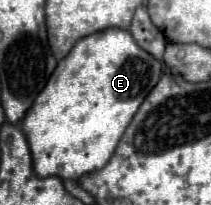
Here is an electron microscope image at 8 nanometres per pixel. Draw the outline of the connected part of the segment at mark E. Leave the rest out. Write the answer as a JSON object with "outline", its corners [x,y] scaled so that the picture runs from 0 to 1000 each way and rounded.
{"outline":[[[502,137],[464,166],[427,166],[351,215],[332,263],[294,283],[237,371],[209,439],[171,468],[152,527],[123,546],[104,585],[104,644],[123,654],[161,839],[190,868],[284,859],[294,878],[370,878],[389,849],[464,829],[502,810],[521,761],[540,751],[597,615],[635,576],[645,537],[682,498],[692,459],[749,410],[768,371],[768,302],[673,244],[607,146]]]}

